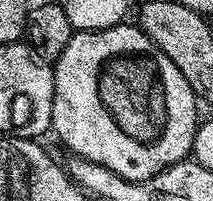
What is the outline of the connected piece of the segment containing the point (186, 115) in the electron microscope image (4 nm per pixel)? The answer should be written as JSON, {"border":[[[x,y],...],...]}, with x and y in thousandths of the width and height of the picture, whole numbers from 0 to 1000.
{"border":[[[582,109],[451,159],[357,154],[324,189],[305,249],[286,249],[277,294],[254,303],[249,333],[258,343],[258,443],[249,448],[235,652],[263,657],[277,672],[282,706],[324,751],[352,756],[333,766],[347,766],[366,791],[455,806],[455,826],[493,826],[493,846],[531,846],[531,866],[549,866],[592,896],[695,896],[732,876],[756,846],[873,796],[901,771],[925,632],[925,592],[915,597],[925,483],[915,453],[887,428],[887,408],[869,408],[869,368],[850,368],[850,348],[831,348],[831,328],[812,308],[793,308],[784,274],[671,164],[667,139],[629,114]]]}

